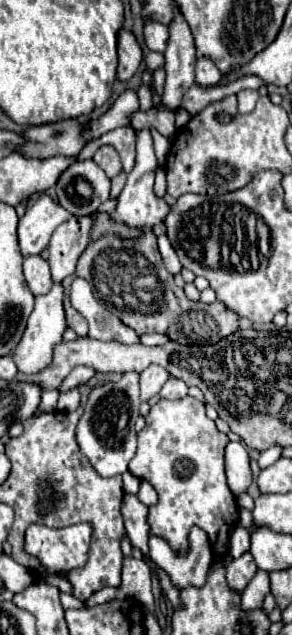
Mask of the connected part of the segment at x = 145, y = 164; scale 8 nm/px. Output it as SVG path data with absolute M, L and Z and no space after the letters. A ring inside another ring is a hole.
M139 131L137 133L137 161L135 161L135 169L127 175L127 183L123 187L123 191L117 197L117 207L113 213L109 213L109 217L117 223L125 223L133 229L153 229L155 225L159 225L167 213L169 213L169 205L155 197L153 193L153 179L155 179L155 169L157 169L157 159L155 159L155 151L153 151L153 139L149 135L149 131Z

